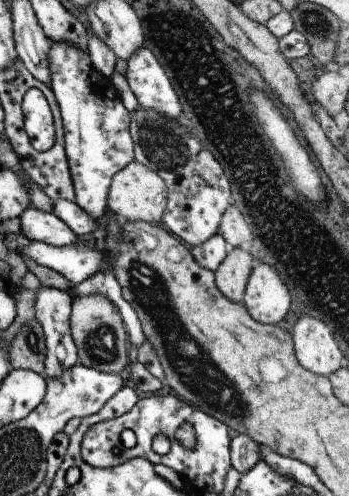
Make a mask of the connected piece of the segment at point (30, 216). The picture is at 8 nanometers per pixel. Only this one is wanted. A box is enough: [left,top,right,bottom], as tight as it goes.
[20,206,78,246]

